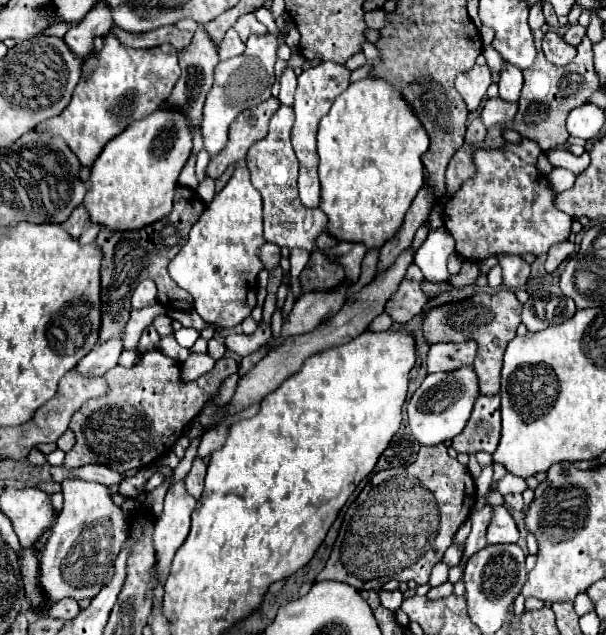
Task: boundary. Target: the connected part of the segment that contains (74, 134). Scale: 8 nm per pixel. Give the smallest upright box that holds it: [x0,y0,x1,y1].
[36,36,180,166]

